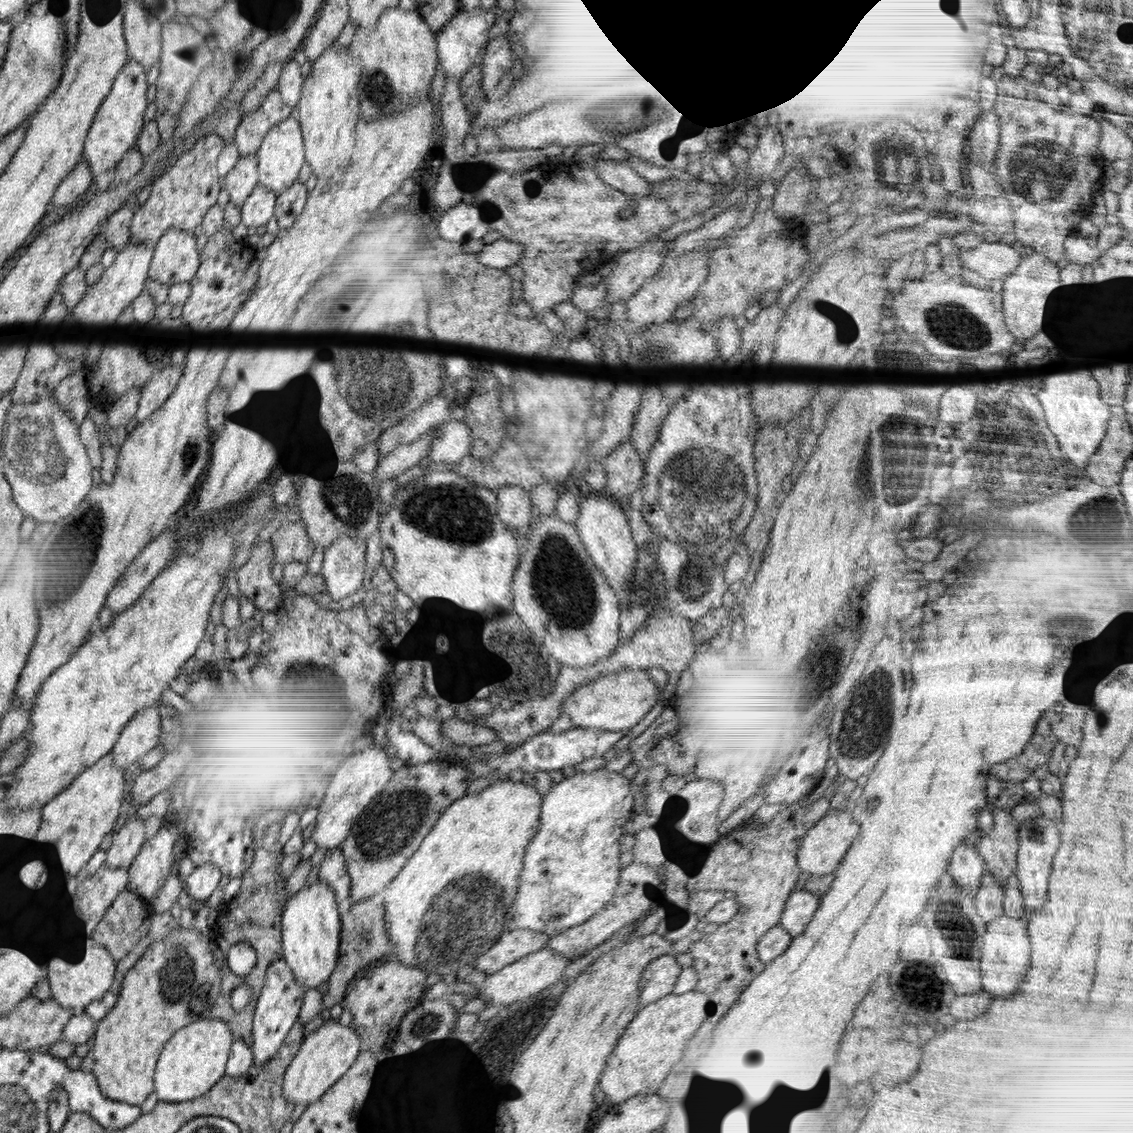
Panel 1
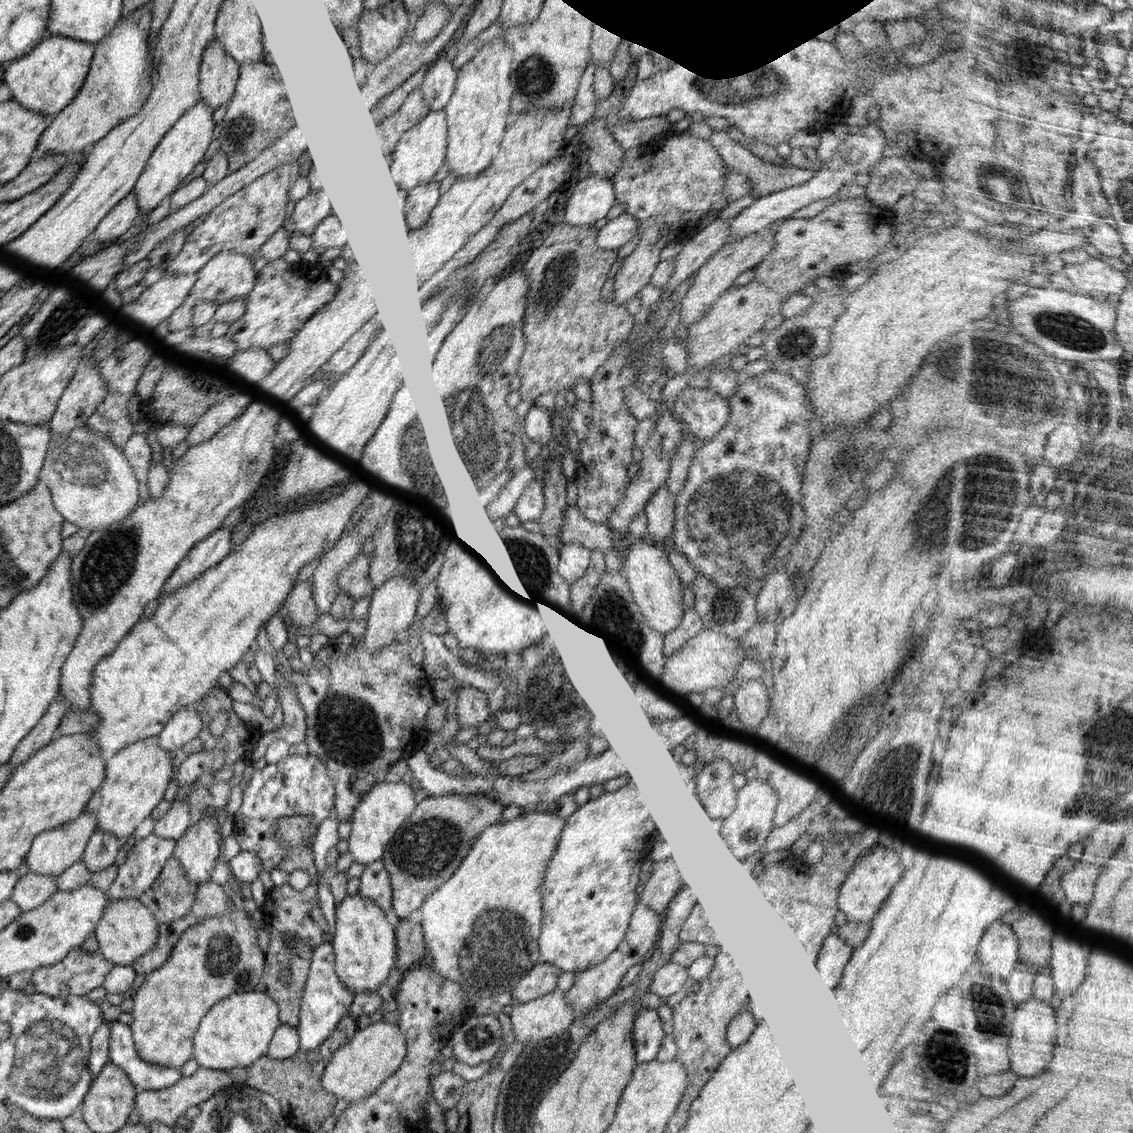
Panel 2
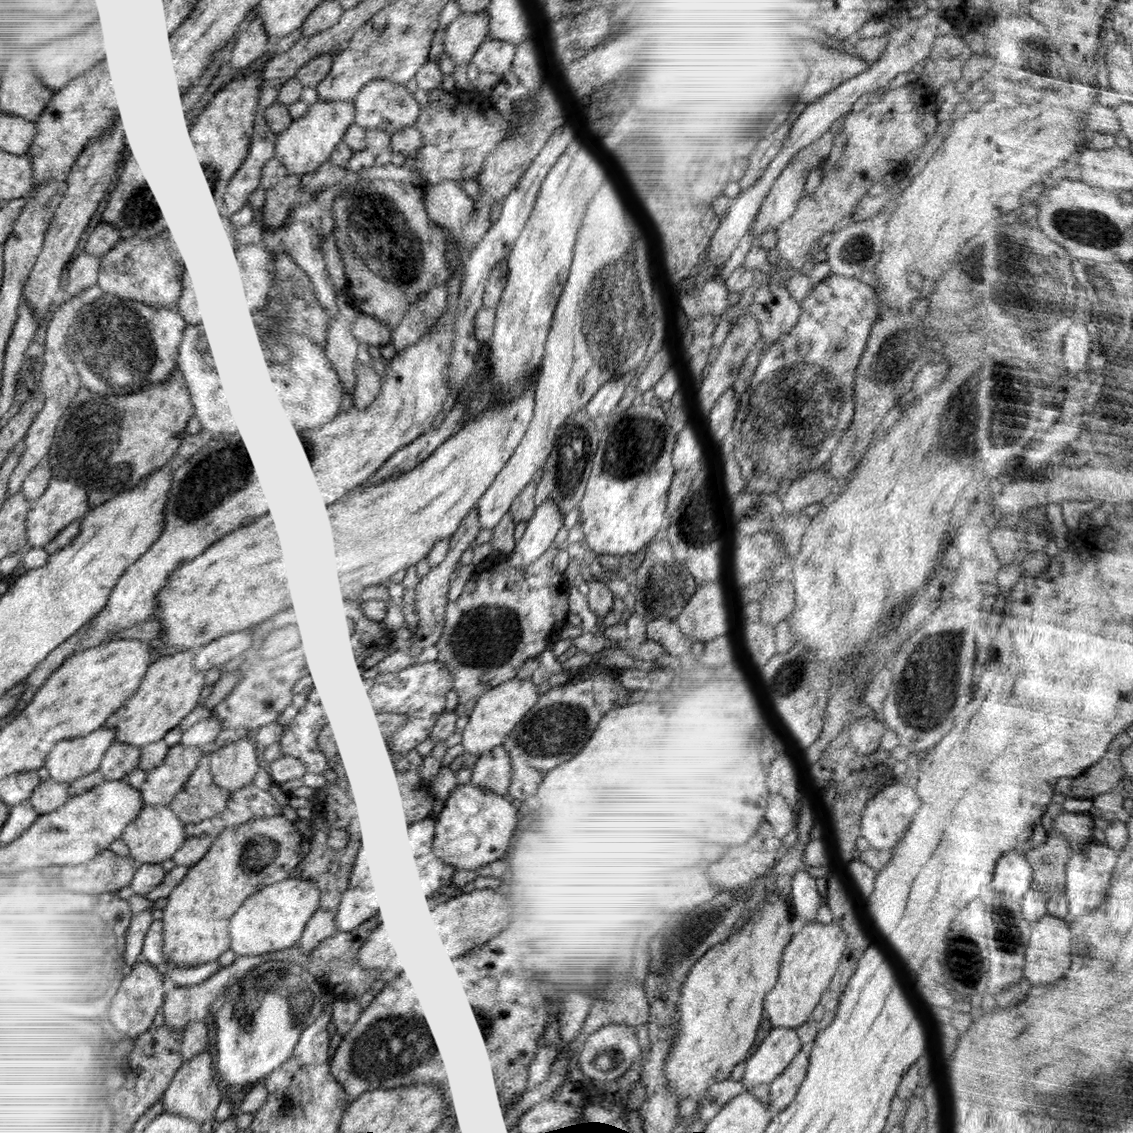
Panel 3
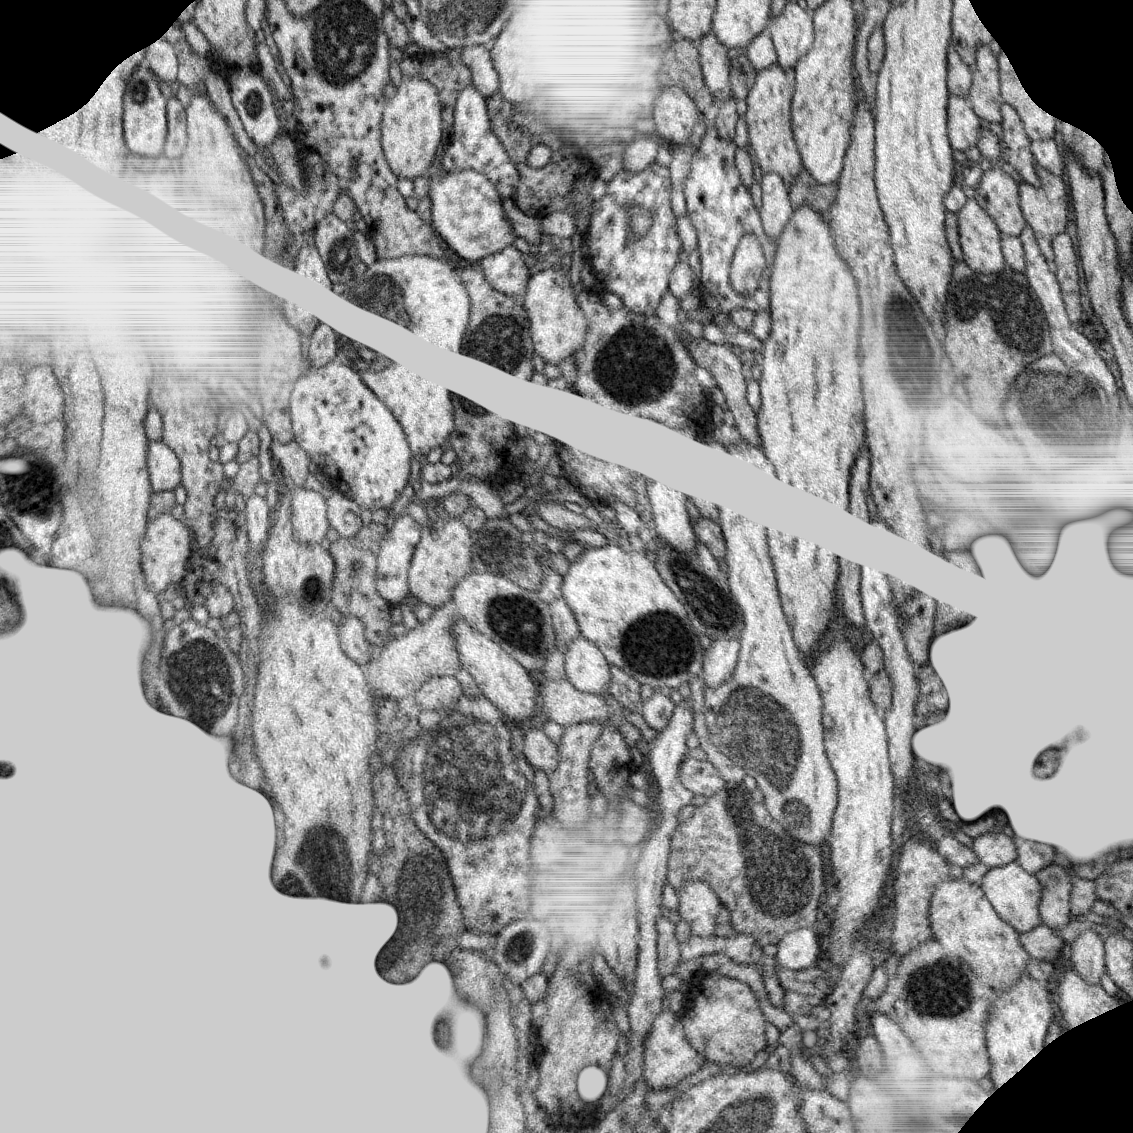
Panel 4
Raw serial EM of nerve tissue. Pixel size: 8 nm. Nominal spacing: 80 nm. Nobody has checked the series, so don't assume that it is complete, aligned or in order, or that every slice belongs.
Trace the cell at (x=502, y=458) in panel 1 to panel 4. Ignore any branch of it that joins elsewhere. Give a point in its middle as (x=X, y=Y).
(x=562, y=702)

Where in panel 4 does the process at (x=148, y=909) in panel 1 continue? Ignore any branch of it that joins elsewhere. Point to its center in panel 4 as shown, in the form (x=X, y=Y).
(x=681, y=65)

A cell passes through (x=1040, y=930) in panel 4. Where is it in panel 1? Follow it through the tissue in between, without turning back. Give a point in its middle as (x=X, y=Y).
(x=291, y=84)

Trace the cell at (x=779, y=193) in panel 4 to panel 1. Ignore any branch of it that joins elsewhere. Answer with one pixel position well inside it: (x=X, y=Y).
(x=143, y=734)

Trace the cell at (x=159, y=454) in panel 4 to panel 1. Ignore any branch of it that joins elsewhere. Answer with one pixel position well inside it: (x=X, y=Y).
(x=802, y=905)

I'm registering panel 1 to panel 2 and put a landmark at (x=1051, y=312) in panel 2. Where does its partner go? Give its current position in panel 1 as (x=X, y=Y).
(x=941, y=310)

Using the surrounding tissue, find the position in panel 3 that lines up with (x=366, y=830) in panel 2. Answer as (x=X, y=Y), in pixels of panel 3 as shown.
(x=486, y=720)

